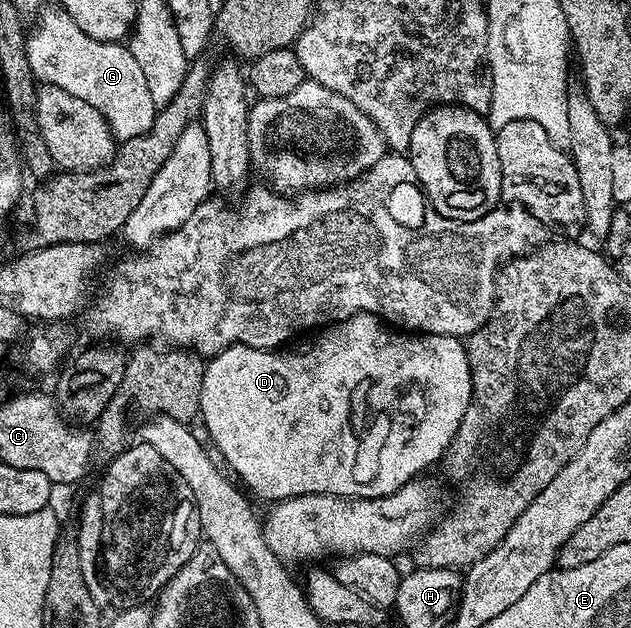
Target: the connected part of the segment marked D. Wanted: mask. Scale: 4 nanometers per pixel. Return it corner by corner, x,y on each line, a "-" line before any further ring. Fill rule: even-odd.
359,313
353,317
347,317
344,321
337,321
335,325
329,325
321,328
319,331
313,332
311,336
301,345
293,344
291,347
280,347
275,351
270,349
255,349
254,347
246,347
245,345
231,345
229,349
223,349
211,358
204,366
204,378
202,379
202,407
200,408
200,417
202,424
209,429
210,435
213,436
218,448
222,451
228,460
229,470
234,474
237,473
254,492
260,497
265,497
268,503
284,501
288,497
301,497
302,495
310,495
311,493
325,493
326,495
334,495
335,497
381,497
382,495
390,495
394,491
401,489
407,481
419,478
423,469
428,469
432,464
439,462
444,456
444,452
452,445
454,435
458,431
462,419
468,410
468,404
472,402
472,372
470,371
470,363
468,362
468,353
466,345
459,337
447,337
446,335
438,335
437,333
425,333
423,335
413,335
408,331
397,331
395,328
389,327
375,313

